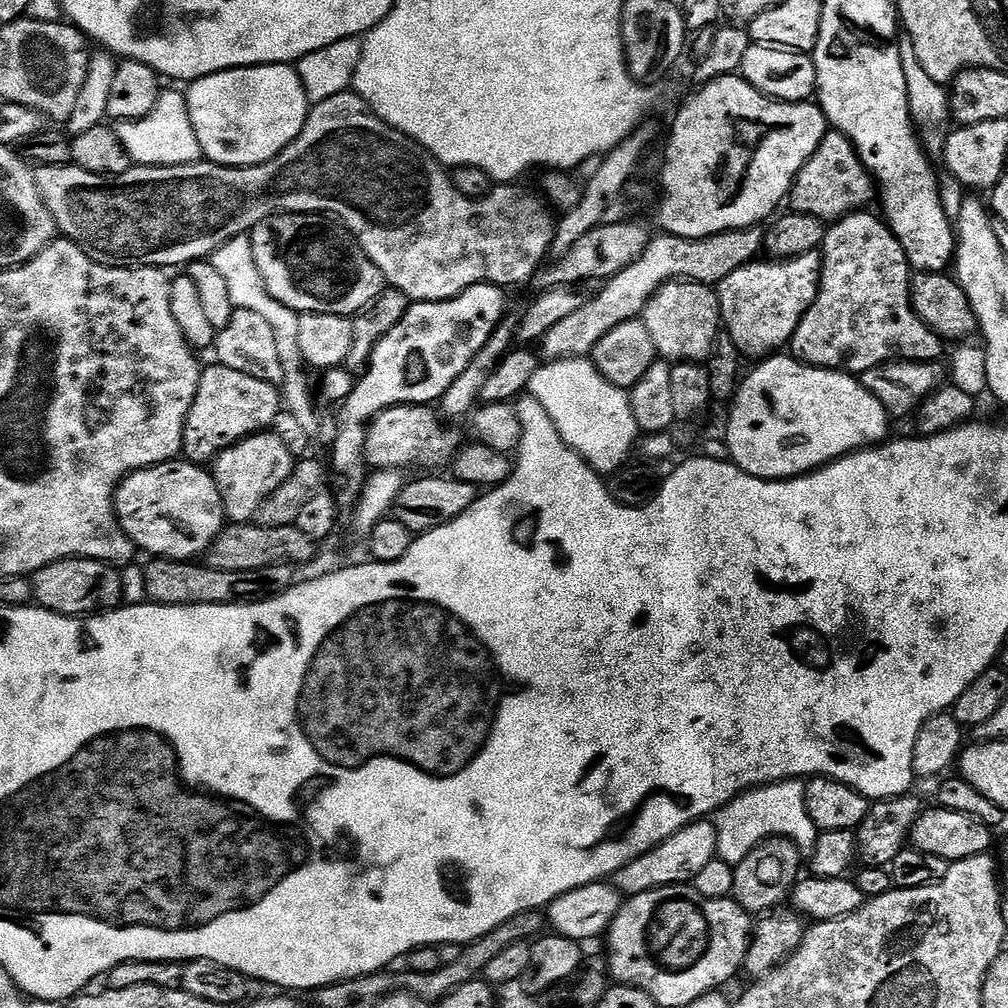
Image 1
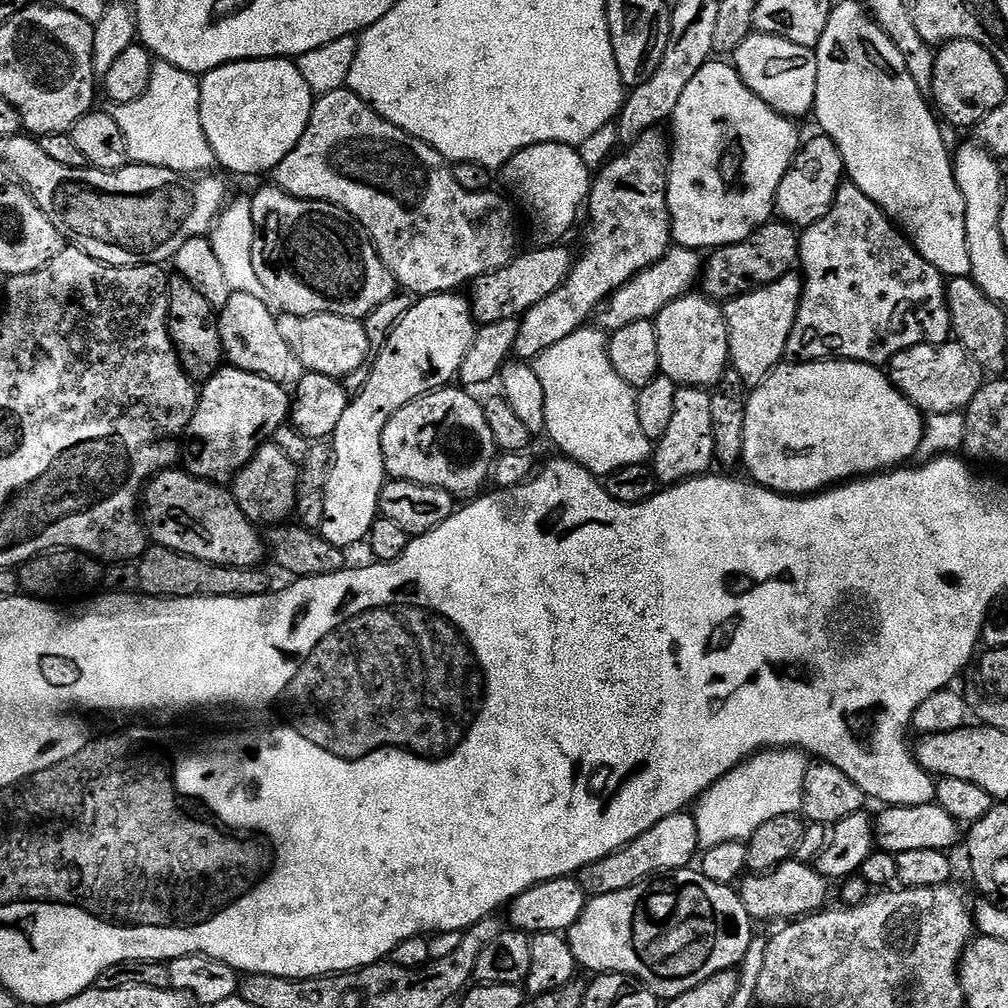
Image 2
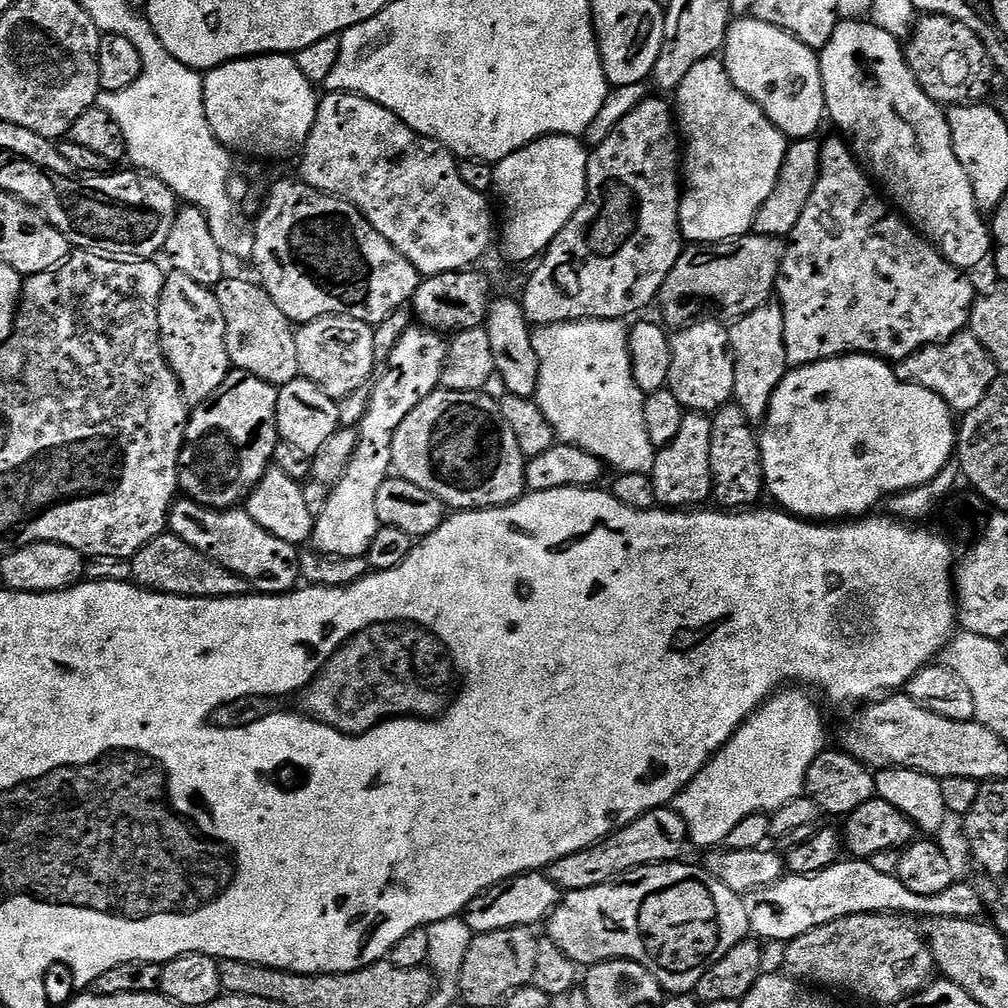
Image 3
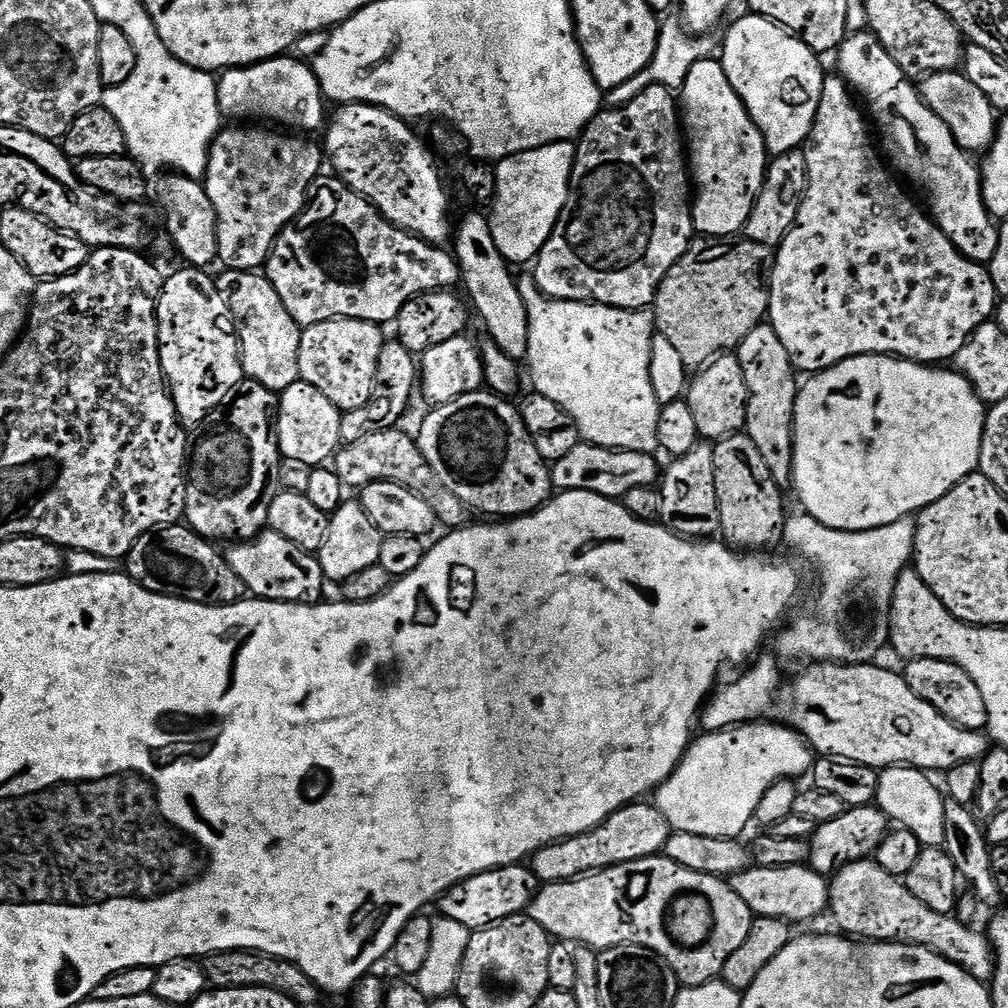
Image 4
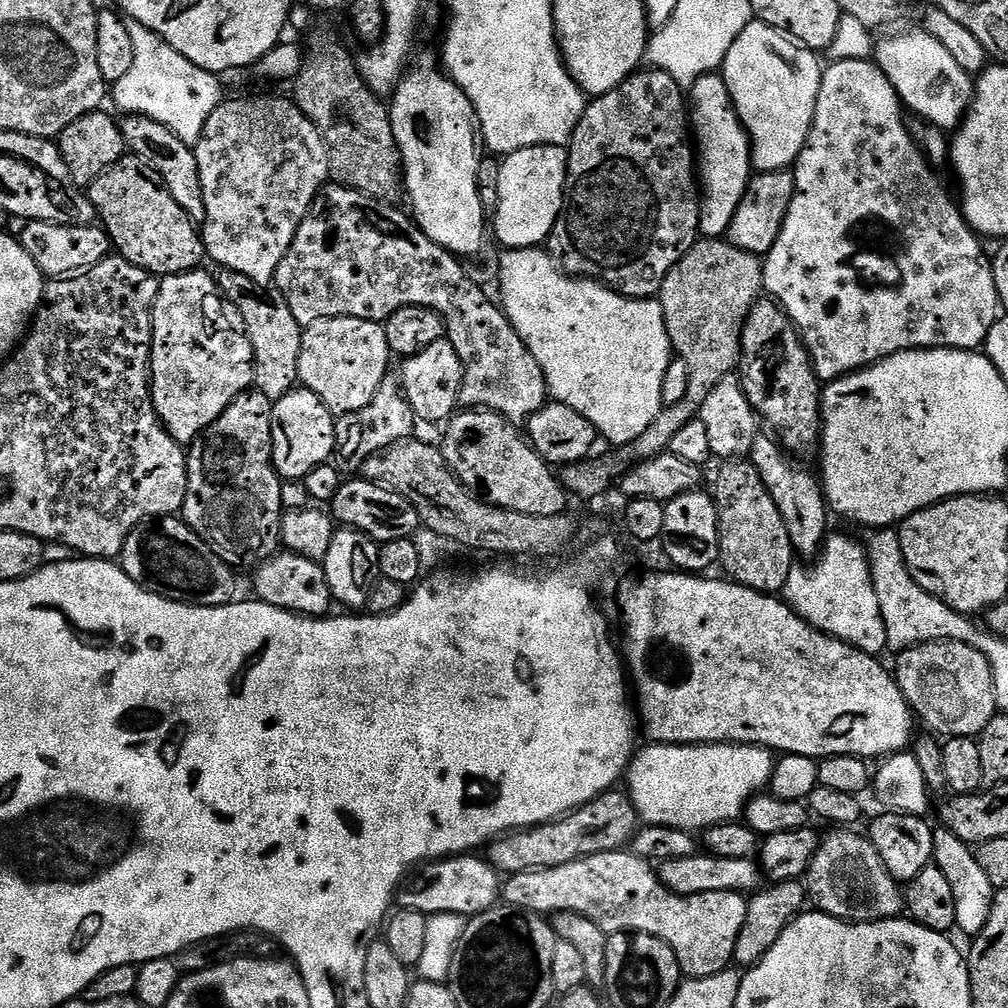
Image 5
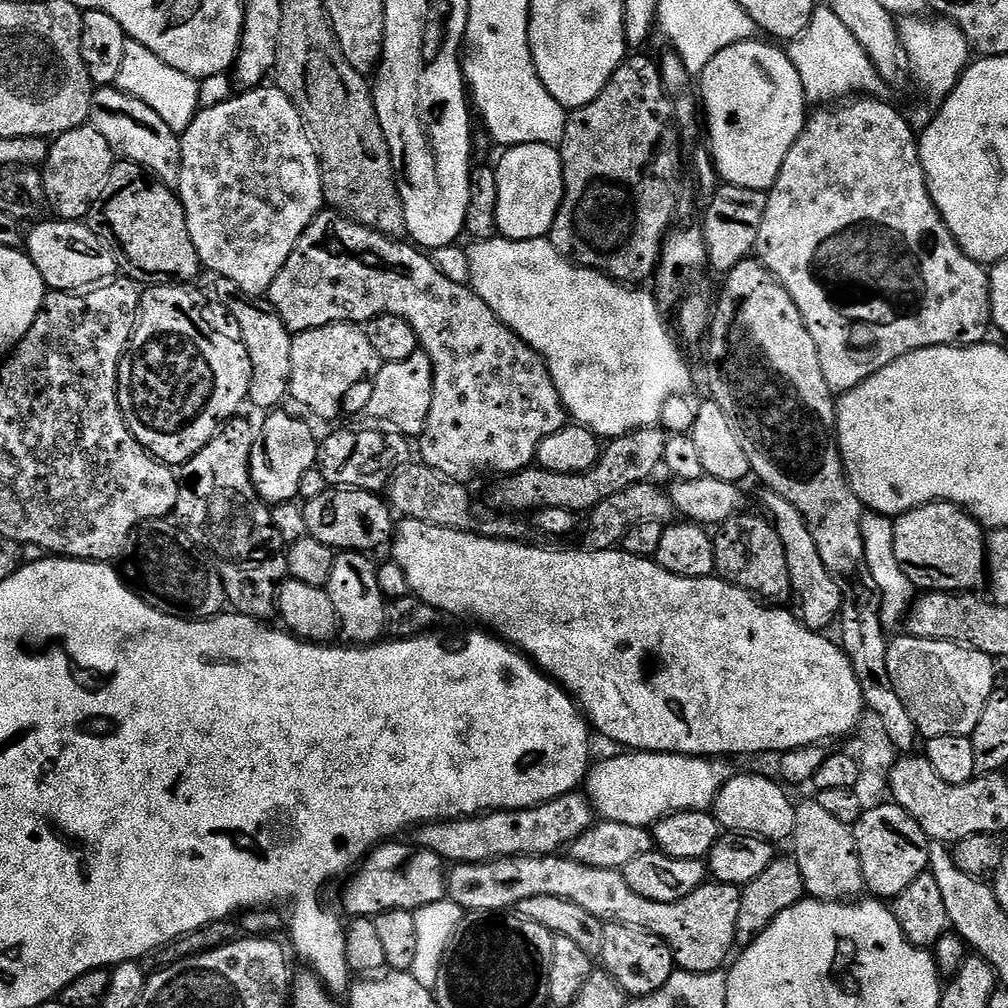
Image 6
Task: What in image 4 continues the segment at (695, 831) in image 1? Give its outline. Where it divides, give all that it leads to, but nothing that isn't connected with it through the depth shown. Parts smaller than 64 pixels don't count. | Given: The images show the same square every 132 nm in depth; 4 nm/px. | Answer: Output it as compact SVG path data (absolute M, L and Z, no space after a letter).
M655 803L627 804L588 832L542 846L537 852L532 853L530 867L537 881L546 884L573 880L590 872L598 872L601 868L618 866L622 862L659 856L672 833L671 826L666 822L664 815L656 809Z

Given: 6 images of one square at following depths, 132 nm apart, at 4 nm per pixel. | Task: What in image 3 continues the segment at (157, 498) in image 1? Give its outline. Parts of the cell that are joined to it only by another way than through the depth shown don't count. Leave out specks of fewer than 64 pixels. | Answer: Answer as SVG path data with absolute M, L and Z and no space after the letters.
M180 498L173 504L168 515L167 531L171 535L182 538L182 542L186 542L186 546L194 546L194 550L206 554L206 558L218 562L226 570L241 576L248 583L249 589L255 590L257 593L266 596L283 596L293 591L301 583L301 549L290 542L282 542L282 538L274 538L274 534L262 530L262 526L258 526L258 522L254 522L254 518L250 518L250 514L243 507L204 508L198 502Z

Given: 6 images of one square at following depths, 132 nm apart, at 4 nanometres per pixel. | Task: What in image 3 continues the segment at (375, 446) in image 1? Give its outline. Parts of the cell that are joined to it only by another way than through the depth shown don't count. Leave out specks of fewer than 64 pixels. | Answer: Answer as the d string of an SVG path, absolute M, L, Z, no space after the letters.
M437 390L398 426L392 443L395 475L422 486L449 509L504 508L525 495L526 457L495 399L478 392Z

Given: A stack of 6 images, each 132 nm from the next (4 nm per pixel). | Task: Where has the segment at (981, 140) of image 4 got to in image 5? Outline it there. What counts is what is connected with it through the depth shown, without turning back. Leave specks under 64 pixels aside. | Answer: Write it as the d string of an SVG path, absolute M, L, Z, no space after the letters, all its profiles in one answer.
M900 32L897 36L878 40L874 46L874 62L900 96L900 103L909 113L927 122L937 130L955 130L964 121L964 115L972 105L973 77L952 55L946 46L928 32Z

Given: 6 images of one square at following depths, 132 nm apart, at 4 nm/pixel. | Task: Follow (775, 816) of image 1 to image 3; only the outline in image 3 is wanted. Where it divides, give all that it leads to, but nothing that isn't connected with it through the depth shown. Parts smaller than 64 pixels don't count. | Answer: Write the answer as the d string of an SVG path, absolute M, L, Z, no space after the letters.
M792 686L769 696L724 743L724 747L709 760L708 765L676 795L676 813L686 822L688 838L693 845L697 844L703 850L723 845L730 830L734 830L734 826L738 826L738 822L742 822L744 818L771 814L791 800L799 800L805 795L806 770L810 770L810 762L814 762L814 758L825 751L826 744L824 716L820 713L819 706L803 691L807 692L803 687Z

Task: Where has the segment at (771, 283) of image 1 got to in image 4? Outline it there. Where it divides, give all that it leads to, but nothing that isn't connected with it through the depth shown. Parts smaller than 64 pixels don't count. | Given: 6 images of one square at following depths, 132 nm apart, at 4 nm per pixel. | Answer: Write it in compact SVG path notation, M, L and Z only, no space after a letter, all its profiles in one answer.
M771 324L758 325L742 338L735 356L746 374L746 422L744 432L758 446L758 454L766 461L774 482L784 490L792 483L792 439L794 438L794 406L798 391L798 373L792 367L786 346L774 334Z

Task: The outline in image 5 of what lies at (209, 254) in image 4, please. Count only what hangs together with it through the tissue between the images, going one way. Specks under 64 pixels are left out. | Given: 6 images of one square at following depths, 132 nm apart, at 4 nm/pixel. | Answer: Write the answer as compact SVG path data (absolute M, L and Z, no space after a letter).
M125 115L120 120L120 129L124 131L127 147L163 176L164 185L170 190L170 194L174 194L174 202L178 202L178 206L186 210L191 220L203 221L206 202L202 198L202 182L198 174L195 151L184 144L182 138L178 138L178 134L174 134L158 122L147 120L144 116Z

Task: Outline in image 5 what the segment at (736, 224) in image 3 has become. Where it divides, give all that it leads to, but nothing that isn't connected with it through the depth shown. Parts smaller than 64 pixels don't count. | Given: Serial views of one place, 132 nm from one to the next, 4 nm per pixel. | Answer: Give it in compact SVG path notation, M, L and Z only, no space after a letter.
M723 75L700 76L690 85L690 132L698 157L698 180L702 185L700 236L720 238L727 233L738 202L742 202L748 181L754 175L752 145L732 105Z

